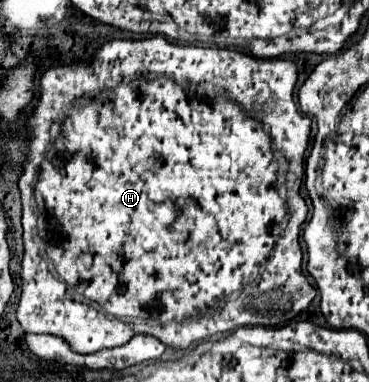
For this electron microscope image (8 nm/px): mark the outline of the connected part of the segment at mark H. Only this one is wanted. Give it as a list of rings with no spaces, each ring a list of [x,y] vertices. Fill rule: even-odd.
[[[161,35],[149,37],[149,39],[137,39],[137,41],[131,41],[131,39],[115,39],[115,41],[109,41],[109,43],[105,43],[105,45],[97,51],[95,61],[93,61],[91,67],[83,67],[83,65],[55,65],[55,67],[47,69],[45,75],[41,77],[41,99],[39,99],[39,103],[37,103],[33,115],[27,119],[29,127],[31,127],[31,153],[29,153],[27,163],[23,165],[25,171],[23,171],[21,179],[19,179],[19,189],[21,189],[21,199],[23,199],[23,241],[25,241],[25,257],[23,257],[23,271],[21,271],[21,277],[23,277],[23,293],[21,293],[21,301],[19,301],[19,309],[17,309],[17,319],[19,319],[21,327],[23,327],[27,333],[51,333],[51,335],[63,337],[63,339],[71,345],[71,349],[77,351],[77,353],[95,353],[95,351],[99,351],[99,349],[119,347],[119,345],[125,345],[125,343],[127,343],[133,335],[137,335],[137,333],[147,333],[147,335],[157,337],[159,341],[163,341],[163,343],[169,345],[169,347],[185,349],[185,347],[189,347],[191,343],[199,343],[199,341],[203,341],[203,339],[209,339],[209,337],[215,335],[215,333],[233,331],[233,329],[237,329],[237,327],[255,327],[255,325],[275,327],[275,325],[285,325],[285,323],[289,323],[293,317],[297,317],[301,311],[305,311],[305,309],[309,307],[309,303],[313,301],[313,297],[315,297],[315,287],[309,283],[309,279],[307,279],[307,277],[303,275],[303,271],[301,271],[299,231],[301,231],[301,225],[303,225],[303,221],[305,221],[305,217],[307,217],[307,205],[305,205],[305,201],[303,201],[301,195],[299,195],[299,187],[301,187],[303,173],[305,173],[305,169],[303,169],[303,157],[305,157],[305,147],[307,147],[307,143],[309,143],[311,119],[305,117],[305,115],[301,115],[301,113],[297,111],[295,103],[293,103],[293,87],[295,87],[295,81],[297,81],[297,69],[295,69],[295,65],[293,65],[291,61],[287,61],[287,59],[257,59],[257,57],[249,55],[247,51],[237,51],[237,49],[231,49],[231,47],[179,45],[179,43],[165,41],[165,37],[161,37]],[[269,135],[271,135],[273,145],[277,145],[277,149],[281,151],[281,155],[287,159],[287,171],[285,171],[285,185],[287,185],[285,203],[287,203],[287,205],[283,205],[283,199],[281,199],[279,193],[275,191],[277,169],[279,169],[279,165],[277,165],[277,159],[275,159],[275,155],[273,155],[273,145],[271,145],[271,141],[269,141]],[[37,205],[39,205],[39,211],[41,211],[41,217],[39,217],[39,233],[41,233],[41,237],[43,237],[45,243],[47,243],[47,259],[55,263],[57,277],[59,277],[61,281],[67,281],[67,287],[69,287],[69,291],[71,291],[75,297],[89,299],[89,301],[101,305],[103,311],[101,311],[101,309],[95,309],[95,305],[89,305],[89,303],[85,303],[85,301],[73,301],[73,297],[69,297],[69,293],[65,293],[65,285],[61,285],[61,281],[57,281],[57,277],[53,277],[53,275],[49,273],[49,265],[45,265],[45,257],[41,257],[41,253],[37,253]],[[285,215],[289,215],[289,223],[287,223],[287,229],[281,231],[281,229],[277,227],[277,223],[279,223]],[[211,309],[215,309],[213,315],[201,315],[201,313],[209,313]],[[135,317],[145,317],[145,319],[133,321]]]

